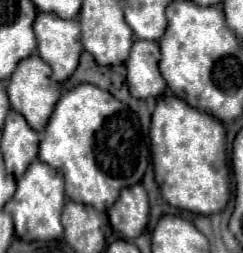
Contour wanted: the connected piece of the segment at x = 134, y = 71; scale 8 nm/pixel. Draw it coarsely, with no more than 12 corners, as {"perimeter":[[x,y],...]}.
{"perimeter":[[134,41],[126,59],[132,97],[146,99],[164,91],[154,41]]}

